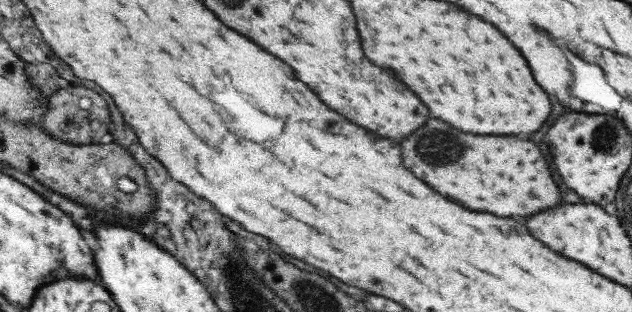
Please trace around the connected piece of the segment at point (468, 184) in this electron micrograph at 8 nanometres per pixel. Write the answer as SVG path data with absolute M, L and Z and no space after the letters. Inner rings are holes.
M433 119L417 129L413 137L407 137L401 147L405 165L409 165L417 177L425 177L433 189L445 193L451 201L461 201L468 209L499 217L529 217L561 203L561 191L549 163L533 141L463 133L445 121ZM461 175L463 179L457 179Z

